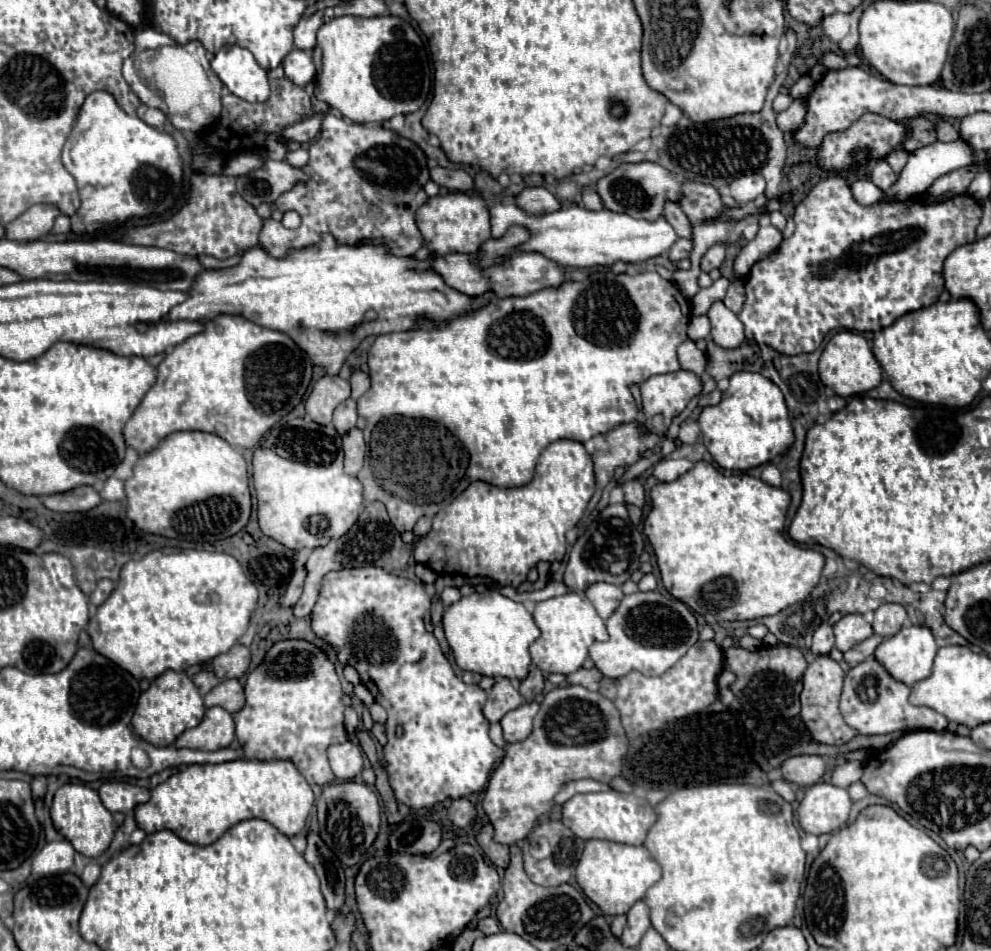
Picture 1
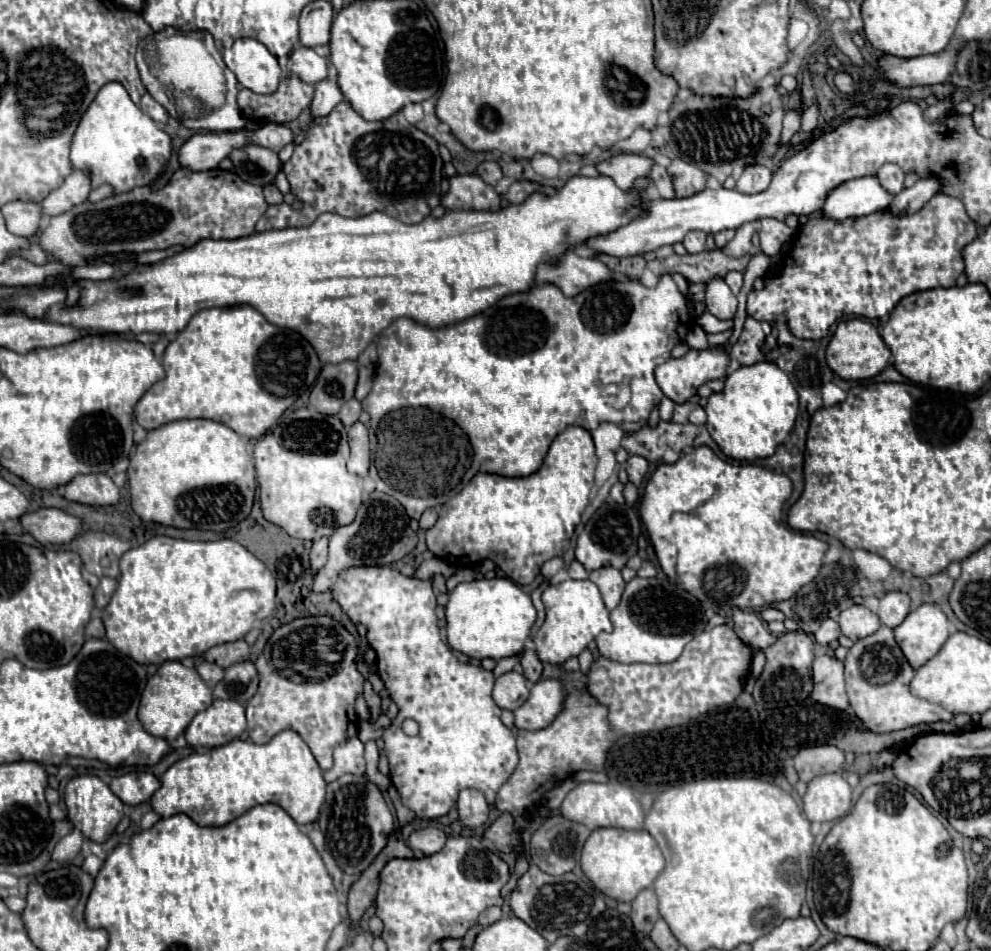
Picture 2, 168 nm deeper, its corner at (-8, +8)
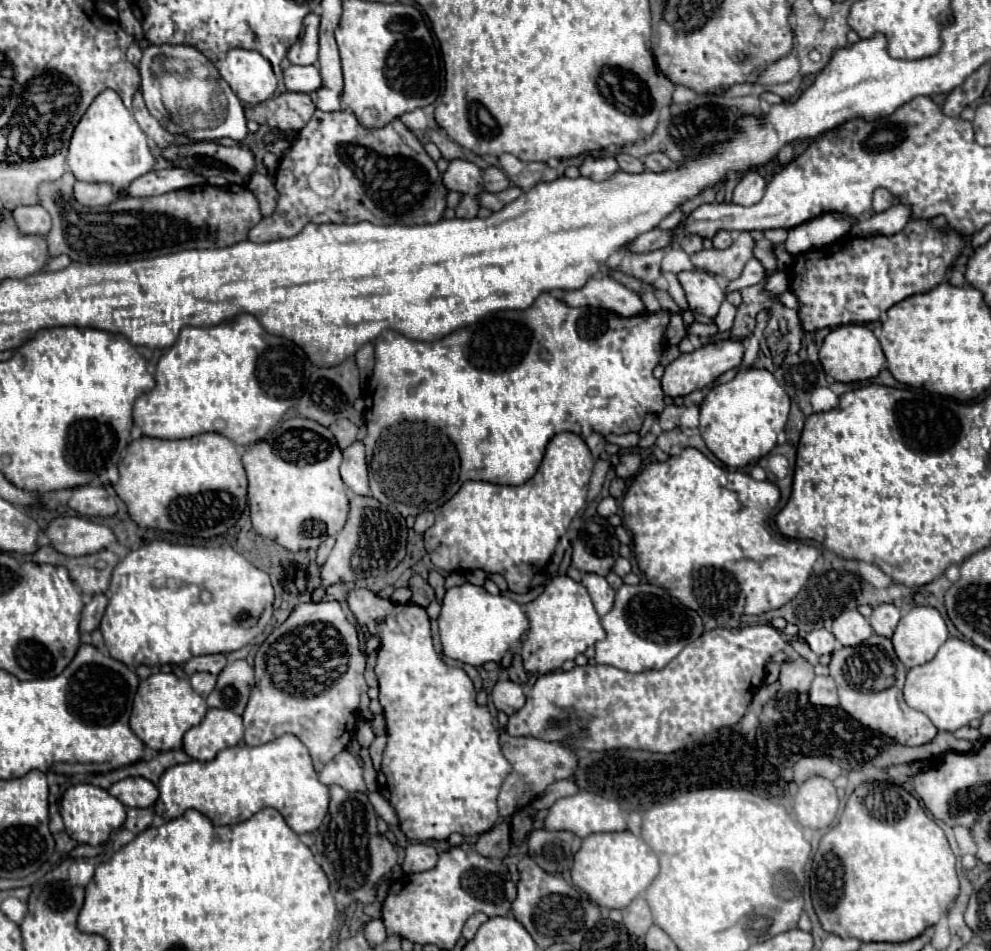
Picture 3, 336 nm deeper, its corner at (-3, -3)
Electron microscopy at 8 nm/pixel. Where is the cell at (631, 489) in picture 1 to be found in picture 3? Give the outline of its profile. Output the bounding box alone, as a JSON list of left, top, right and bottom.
[616,452,642,478]

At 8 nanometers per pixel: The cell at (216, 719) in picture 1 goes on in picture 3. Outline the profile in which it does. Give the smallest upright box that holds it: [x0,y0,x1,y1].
[184,708,244,760]

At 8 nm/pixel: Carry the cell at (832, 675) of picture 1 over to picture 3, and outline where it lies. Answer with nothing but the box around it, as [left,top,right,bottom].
[810,676,838,706]

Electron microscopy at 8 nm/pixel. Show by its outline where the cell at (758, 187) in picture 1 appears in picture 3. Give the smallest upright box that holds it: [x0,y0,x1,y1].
[732,172,766,206]

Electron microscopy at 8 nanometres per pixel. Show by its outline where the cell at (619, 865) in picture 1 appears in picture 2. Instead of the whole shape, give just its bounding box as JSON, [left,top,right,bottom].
[581,829,665,903]

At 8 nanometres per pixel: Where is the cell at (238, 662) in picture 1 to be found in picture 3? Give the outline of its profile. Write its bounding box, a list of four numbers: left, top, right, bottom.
[184,654,226,676]

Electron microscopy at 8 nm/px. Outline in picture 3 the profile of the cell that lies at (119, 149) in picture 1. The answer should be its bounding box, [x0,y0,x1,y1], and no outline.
[66,88,154,184]

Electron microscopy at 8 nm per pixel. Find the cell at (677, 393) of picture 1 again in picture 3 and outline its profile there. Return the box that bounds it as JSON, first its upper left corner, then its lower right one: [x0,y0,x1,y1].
[662,338,744,398]

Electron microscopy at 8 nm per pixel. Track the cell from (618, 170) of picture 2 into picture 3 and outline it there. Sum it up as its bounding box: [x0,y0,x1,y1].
[580,156,618,180]

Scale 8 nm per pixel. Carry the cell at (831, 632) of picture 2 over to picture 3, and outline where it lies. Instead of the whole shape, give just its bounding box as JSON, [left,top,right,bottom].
[804,628,836,654]

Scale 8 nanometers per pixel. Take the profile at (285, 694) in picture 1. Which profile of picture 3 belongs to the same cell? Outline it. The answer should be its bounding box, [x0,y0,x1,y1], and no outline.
[242,600,368,772]

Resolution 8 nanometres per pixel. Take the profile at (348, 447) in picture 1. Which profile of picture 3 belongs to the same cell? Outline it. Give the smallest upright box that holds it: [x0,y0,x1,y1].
[340,442,370,496]

